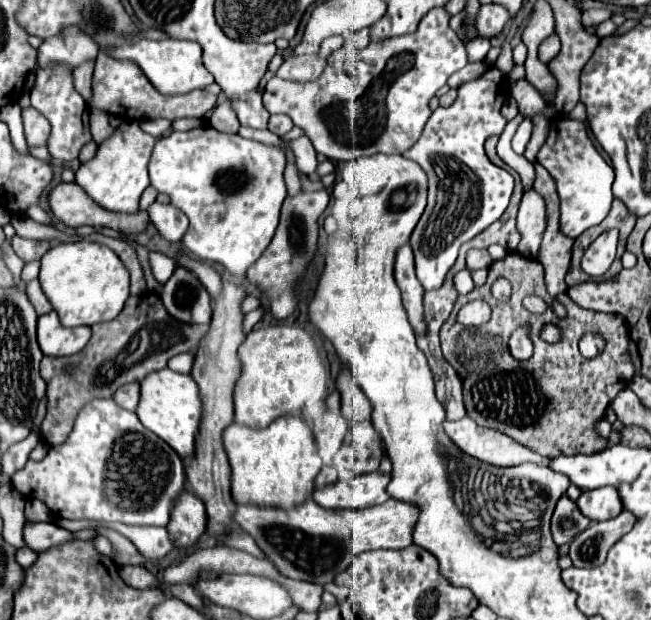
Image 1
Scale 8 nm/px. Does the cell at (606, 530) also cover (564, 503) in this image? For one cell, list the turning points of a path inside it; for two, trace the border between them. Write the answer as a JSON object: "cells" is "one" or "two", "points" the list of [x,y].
{"cells":"two","points":[[570,544],[570,542],[577,535],[579,535],[579,533],[582,533],[583,531],[585,531],[585,529],[588,529],[589,525],[592,522]]}

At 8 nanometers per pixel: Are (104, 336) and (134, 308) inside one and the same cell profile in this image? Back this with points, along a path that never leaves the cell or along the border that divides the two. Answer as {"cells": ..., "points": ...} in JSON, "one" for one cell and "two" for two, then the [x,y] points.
{"cells":"one","points":[[123,326]]}

